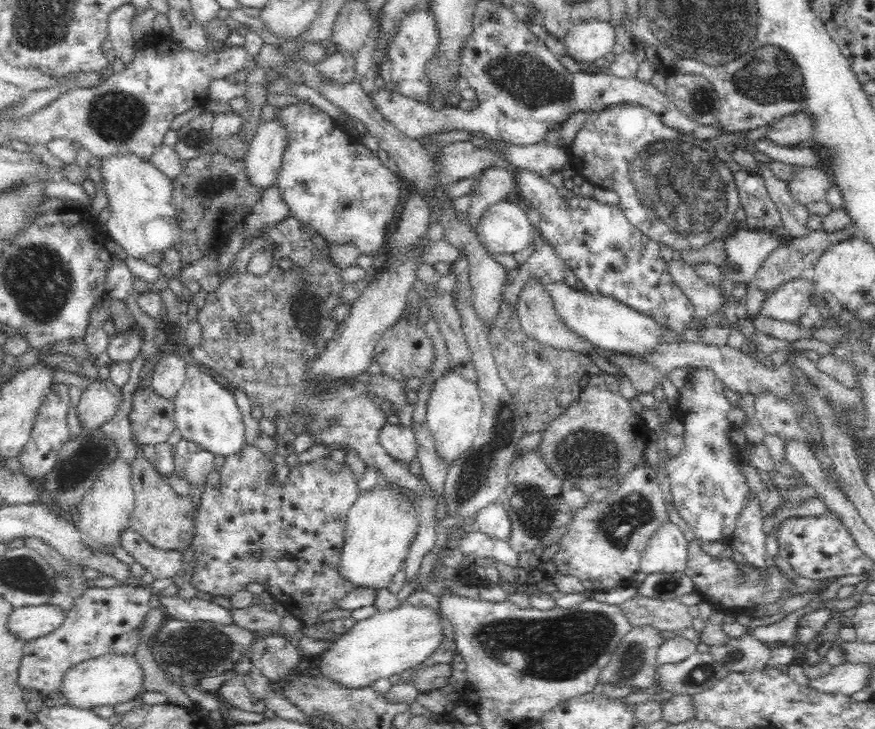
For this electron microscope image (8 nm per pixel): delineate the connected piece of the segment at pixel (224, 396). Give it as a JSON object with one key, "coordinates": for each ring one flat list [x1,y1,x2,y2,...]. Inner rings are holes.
{"coordinates":[[188,366,185,376,184,385,172,402,174,423,182,439,194,442,215,457,238,454,247,443,245,420,235,402,235,394,217,382,212,374,207,374,204,368]]}

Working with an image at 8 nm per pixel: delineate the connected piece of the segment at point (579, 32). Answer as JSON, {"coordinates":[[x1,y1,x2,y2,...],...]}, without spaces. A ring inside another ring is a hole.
{"coordinates":[[585,21,576,24,560,41,564,52,574,62,595,65,604,62,604,56,613,52,615,26,609,23]]}

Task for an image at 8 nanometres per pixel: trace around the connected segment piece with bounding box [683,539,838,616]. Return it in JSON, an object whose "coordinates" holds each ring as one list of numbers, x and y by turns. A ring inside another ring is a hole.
{"coordinates":[[694,539,690,540,687,548,687,559,683,570,690,578,694,585,694,592,700,596,700,600,704,602,704,608,706,610,717,610,719,613,726,615,739,615,744,612,750,614,754,612,756,608,760,606,772,606,772,604,778,604,784,594,786,598,790,596,798,596,798,594,804,594,808,590,821,590,832,584,832,580,838,578,829,579,810,579,810,577,796,576,796,574,786,574,782,572,780,568,772,566,772,564,758,569,756,565,748,563,744,560,742,562,736,562,731,557,710,556,708,552,702,550,700,543]]}

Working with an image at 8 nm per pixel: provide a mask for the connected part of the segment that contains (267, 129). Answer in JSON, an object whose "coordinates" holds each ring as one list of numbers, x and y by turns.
{"coordinates":[[278,116,260,123,243,158,247,182,251,186,263,192,276,184,284,147,285,132,279,126]]}

